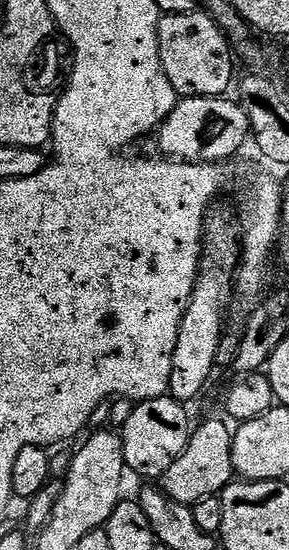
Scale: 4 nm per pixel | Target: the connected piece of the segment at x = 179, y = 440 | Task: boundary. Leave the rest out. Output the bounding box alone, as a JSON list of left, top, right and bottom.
[119,394,191,482]

